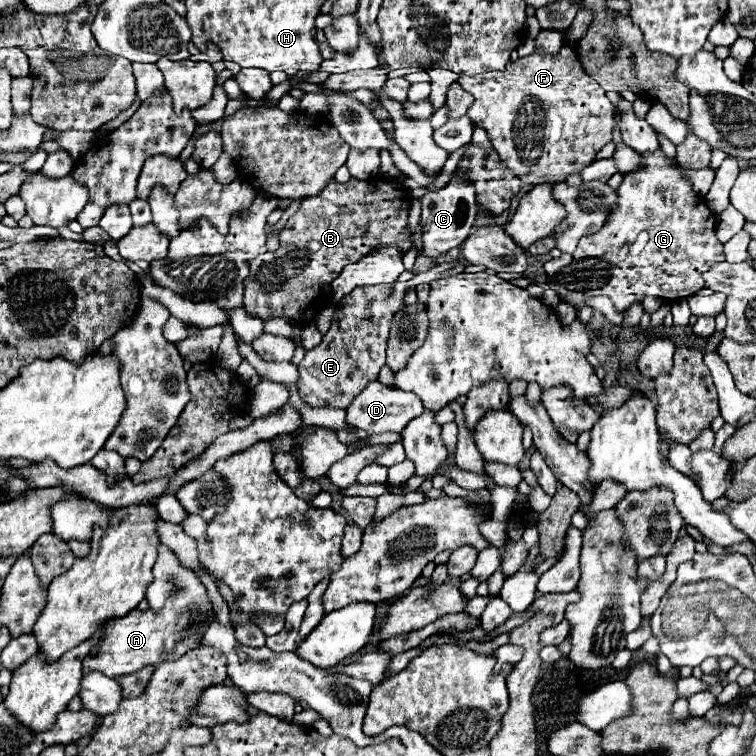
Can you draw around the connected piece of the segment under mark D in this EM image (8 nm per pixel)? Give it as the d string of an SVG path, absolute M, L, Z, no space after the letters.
M372 381L364 393L360 393L352 405L346 409L346 423L356 429L364 429L368 433L382 433L382 431L402 431L414 417L424 411L422 401L414 393L406 393L400 389L386 387L378 381Z

